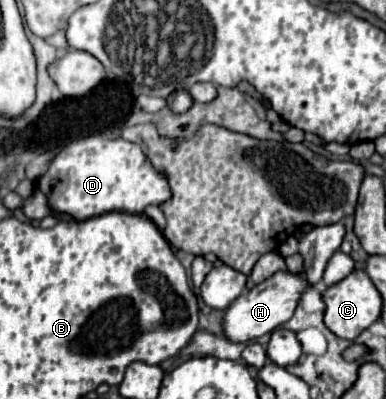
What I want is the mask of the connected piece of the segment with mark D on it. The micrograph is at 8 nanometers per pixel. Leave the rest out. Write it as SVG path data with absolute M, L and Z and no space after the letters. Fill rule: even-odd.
M102 135L84 137L66 145L50 163L48 173L36 179L36 187L46 193L54 211L68 213L78 221L108 211L142 213L146 205L160 205L170 197L166 175L150 167L150 161L136 143Z

